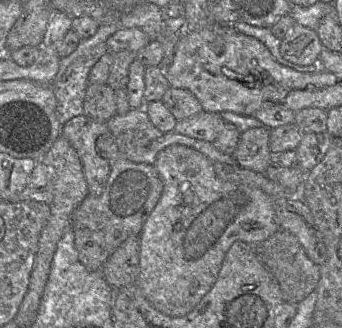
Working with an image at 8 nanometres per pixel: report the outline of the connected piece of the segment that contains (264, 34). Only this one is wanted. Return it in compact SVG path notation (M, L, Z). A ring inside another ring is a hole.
M241 20L232 24L233 27L248 36L254 37L261 41L270 51L274 59L285 67L289 67L299 72L313 73L321 69L318 63L314 63L308 66L301 66L294 64L282 57L280 52L281 40L278 39L273 33L271 28L268 27L257 27Z

